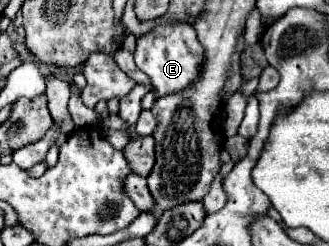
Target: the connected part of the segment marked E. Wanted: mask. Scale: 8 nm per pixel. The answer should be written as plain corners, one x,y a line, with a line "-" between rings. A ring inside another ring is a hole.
159,25
153,33
137,39
135,63
151,79
157,97
179,93
201,75
205,51
197,41
197,33
189,25

